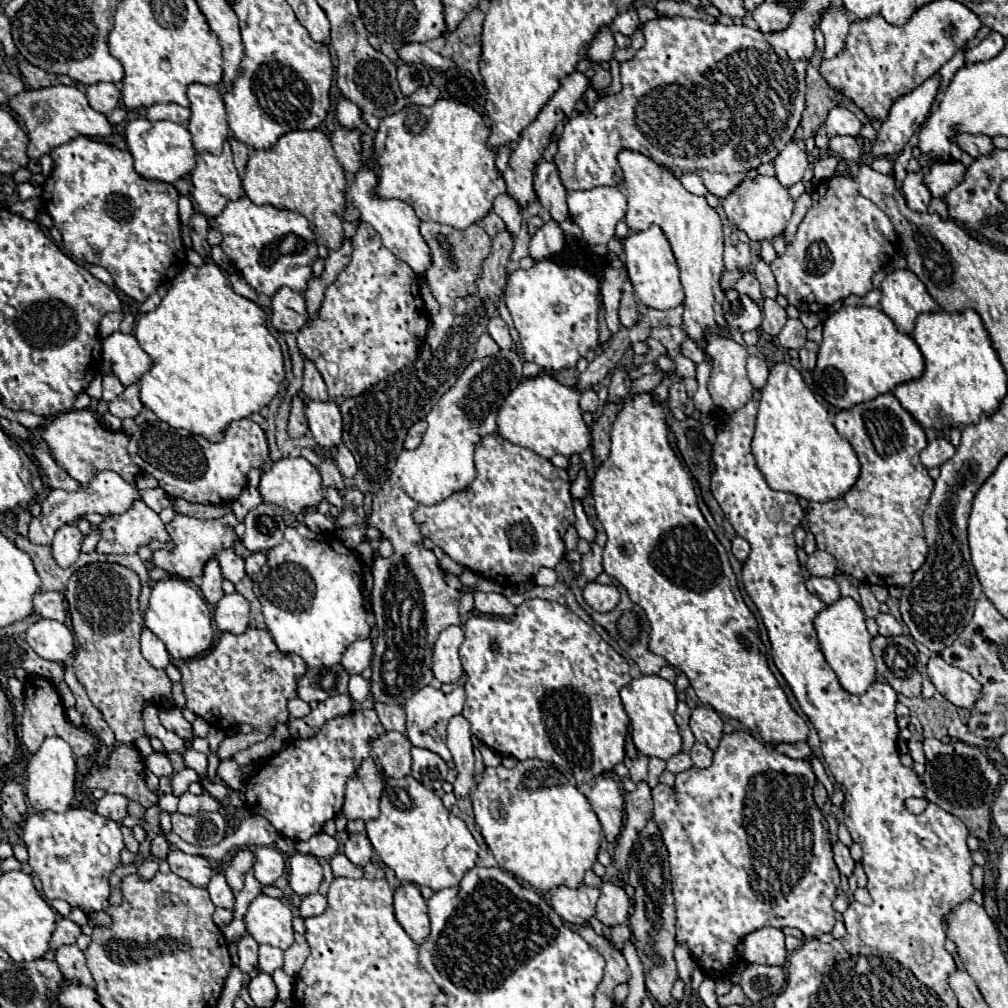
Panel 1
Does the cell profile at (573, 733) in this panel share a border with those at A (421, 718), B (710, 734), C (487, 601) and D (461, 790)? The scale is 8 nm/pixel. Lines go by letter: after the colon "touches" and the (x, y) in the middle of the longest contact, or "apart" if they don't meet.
A: touches (465, 699)
B: apart
C: touches (499, 616)
D: touches (468, 722)

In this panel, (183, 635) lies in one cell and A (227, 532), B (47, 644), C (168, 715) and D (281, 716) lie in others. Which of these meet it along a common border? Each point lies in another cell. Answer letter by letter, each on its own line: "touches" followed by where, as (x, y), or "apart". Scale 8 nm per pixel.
A: touches (185, 580)
B: apart
C: apart
D: touches (198, 655)

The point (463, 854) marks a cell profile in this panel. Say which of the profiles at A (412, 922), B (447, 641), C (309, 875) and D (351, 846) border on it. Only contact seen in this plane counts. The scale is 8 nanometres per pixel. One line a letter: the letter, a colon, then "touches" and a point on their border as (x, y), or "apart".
A: touches (411, 882)
B: apart
C: apart
D: touches (370, 843)

